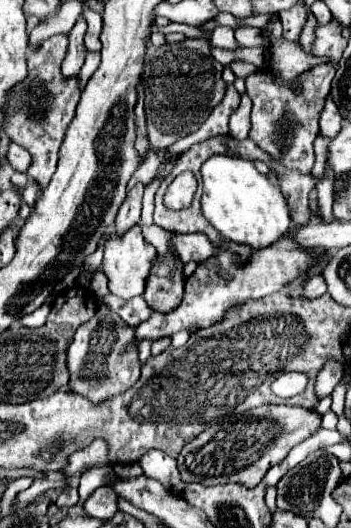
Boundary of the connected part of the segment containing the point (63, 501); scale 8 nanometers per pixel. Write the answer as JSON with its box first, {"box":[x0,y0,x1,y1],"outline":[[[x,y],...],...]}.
{"box":[56,489,78,507],"outline":[[[68,489],[68,491],[62,491],[60,493],[60,497],[56,499],[56,505],[58,507],[72,507],[72,505],[76,505],[78,503],[78,491],[76,489]]]}

